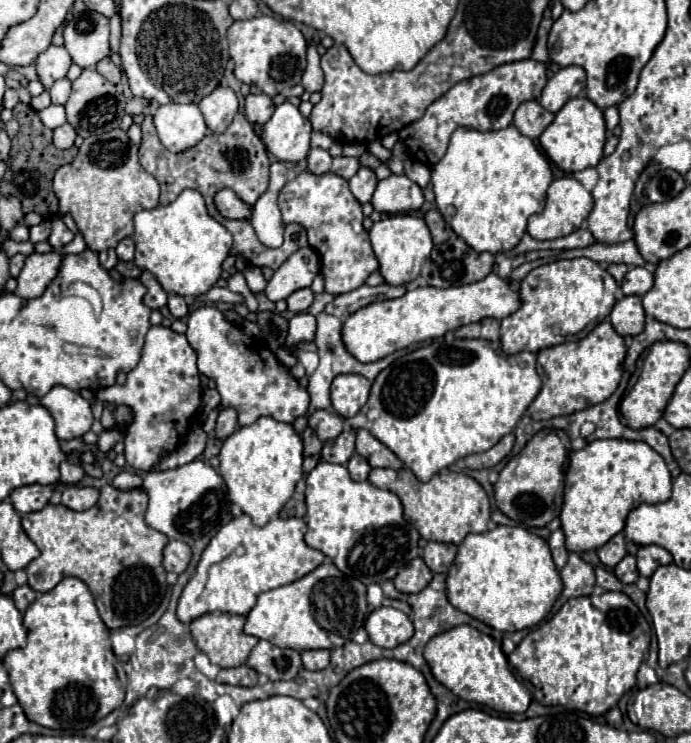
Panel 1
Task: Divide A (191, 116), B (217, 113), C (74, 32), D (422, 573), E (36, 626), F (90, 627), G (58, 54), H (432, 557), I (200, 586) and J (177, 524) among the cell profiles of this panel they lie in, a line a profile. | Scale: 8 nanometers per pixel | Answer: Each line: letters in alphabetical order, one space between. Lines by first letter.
A
B
C
D
E F
G
H
I
J

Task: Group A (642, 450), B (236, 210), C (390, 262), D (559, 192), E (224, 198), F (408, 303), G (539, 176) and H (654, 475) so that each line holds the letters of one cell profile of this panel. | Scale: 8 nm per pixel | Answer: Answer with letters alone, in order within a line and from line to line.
A H
B E
C
D
F
G

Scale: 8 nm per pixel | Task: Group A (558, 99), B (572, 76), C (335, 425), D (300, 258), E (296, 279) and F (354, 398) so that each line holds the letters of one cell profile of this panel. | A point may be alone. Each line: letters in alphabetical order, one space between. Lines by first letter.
A B
C
D E
F

